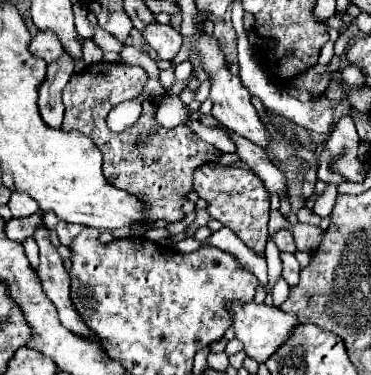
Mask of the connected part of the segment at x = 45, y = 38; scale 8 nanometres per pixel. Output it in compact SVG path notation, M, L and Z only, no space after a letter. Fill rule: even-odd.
M44 30L44 32L38 32L34 38L32 38L32 42L30 42L30 52L34 52L34 56L38 56L38 58L42 58L44 62L56 62L60 56L62 56L62 52L64 52L64 48L62 48L62 44L58 42L58 36L54 34L54 32L50 32L50 30Z

